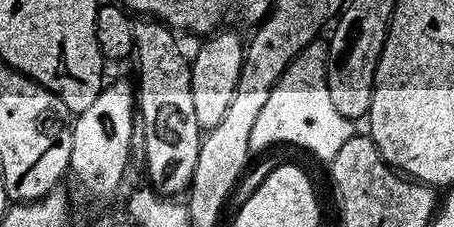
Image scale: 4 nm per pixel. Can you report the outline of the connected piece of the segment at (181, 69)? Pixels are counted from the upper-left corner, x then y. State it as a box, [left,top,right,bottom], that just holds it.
[132,18,202,198]

